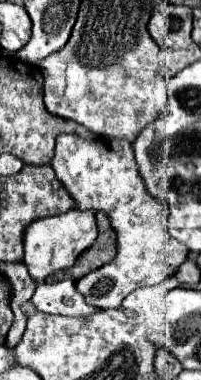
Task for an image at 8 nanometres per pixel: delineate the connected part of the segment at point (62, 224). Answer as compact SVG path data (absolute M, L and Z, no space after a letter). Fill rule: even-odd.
M72 209L68 213L60 213L54 217L44 217L32 221L24 231L24 265L28 267L30 277L36 283L42 283L48 275L68 269L90 243L94 243L96 231L96 213L94 211L78 211Z

